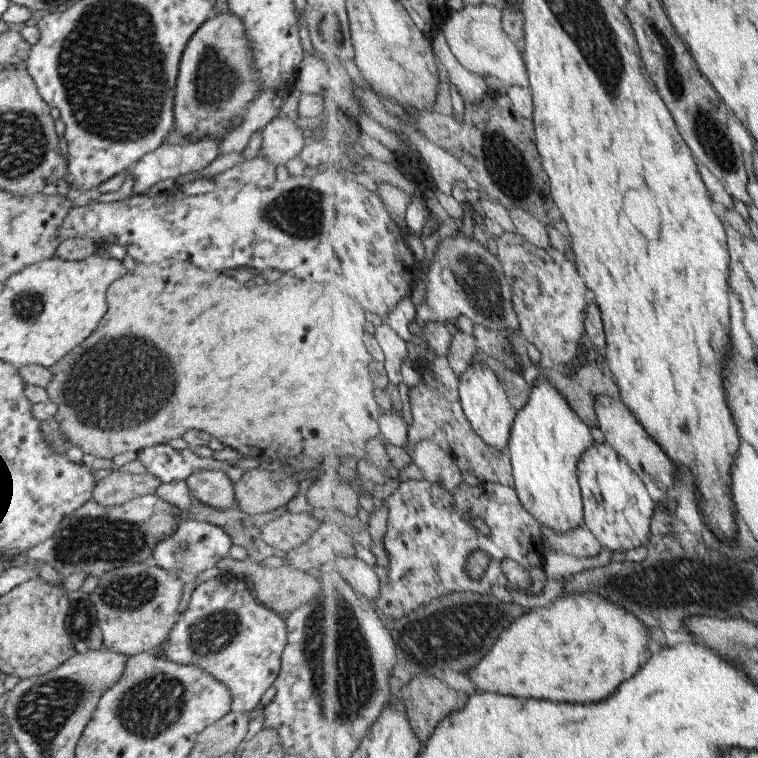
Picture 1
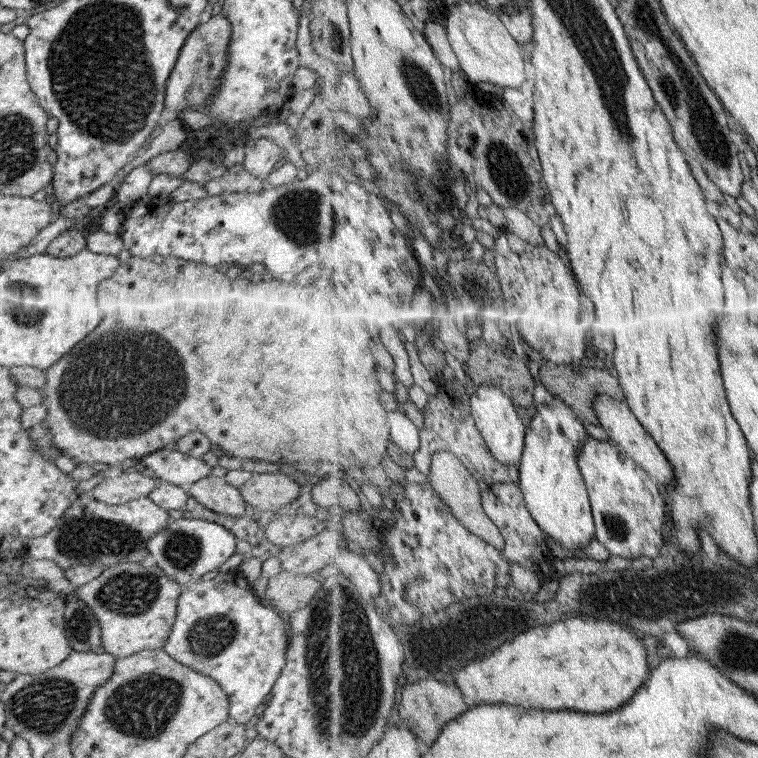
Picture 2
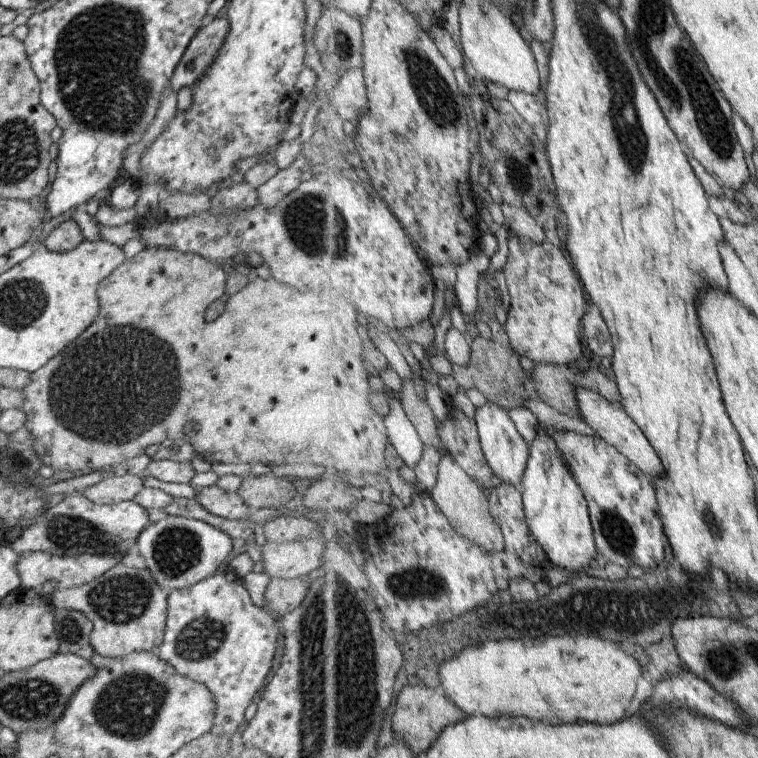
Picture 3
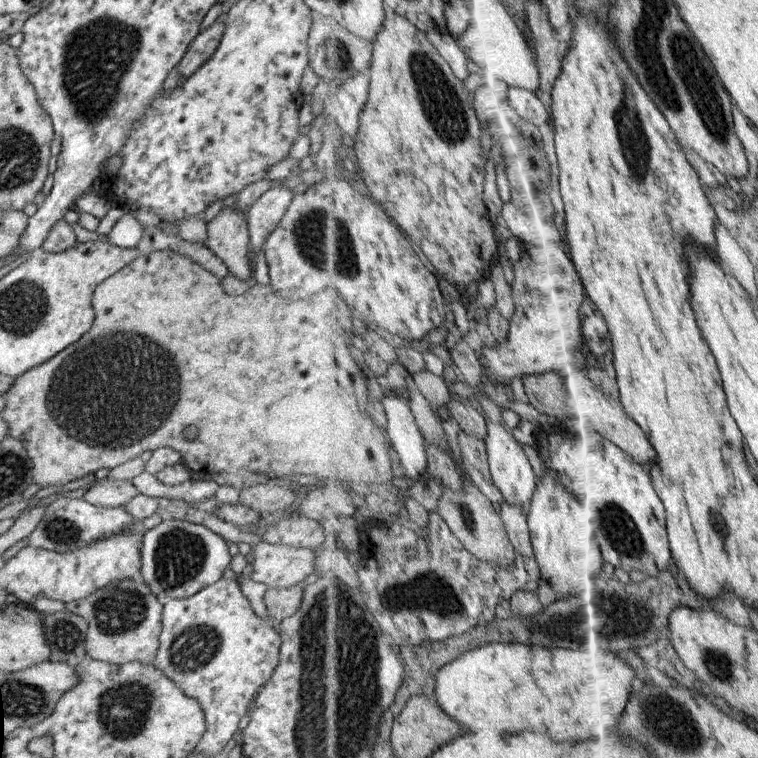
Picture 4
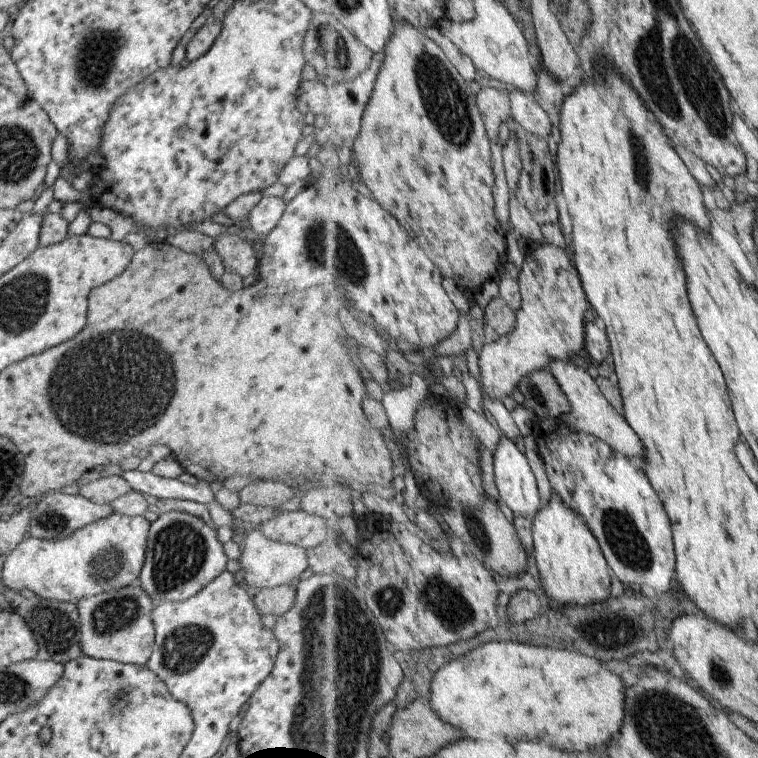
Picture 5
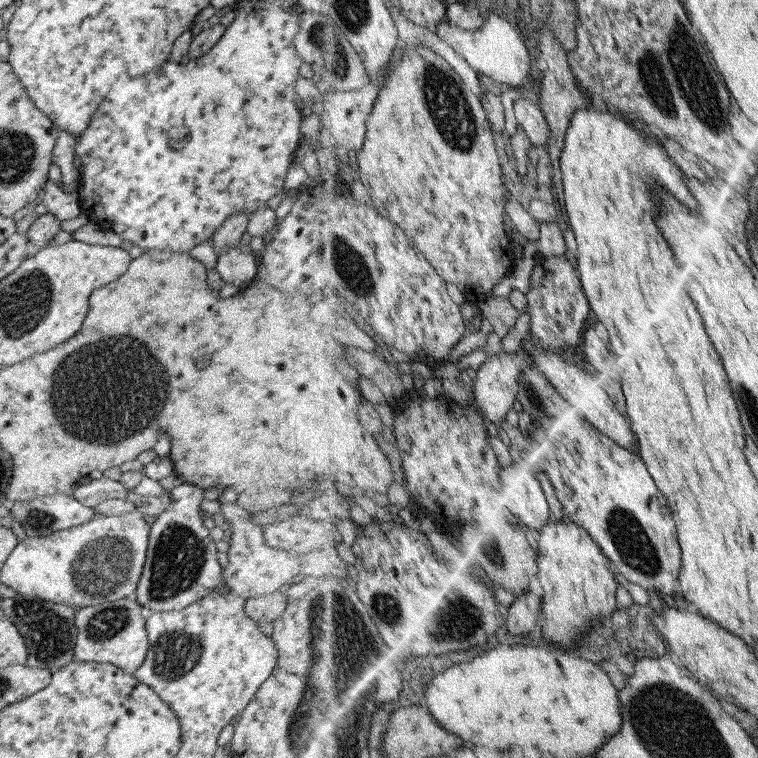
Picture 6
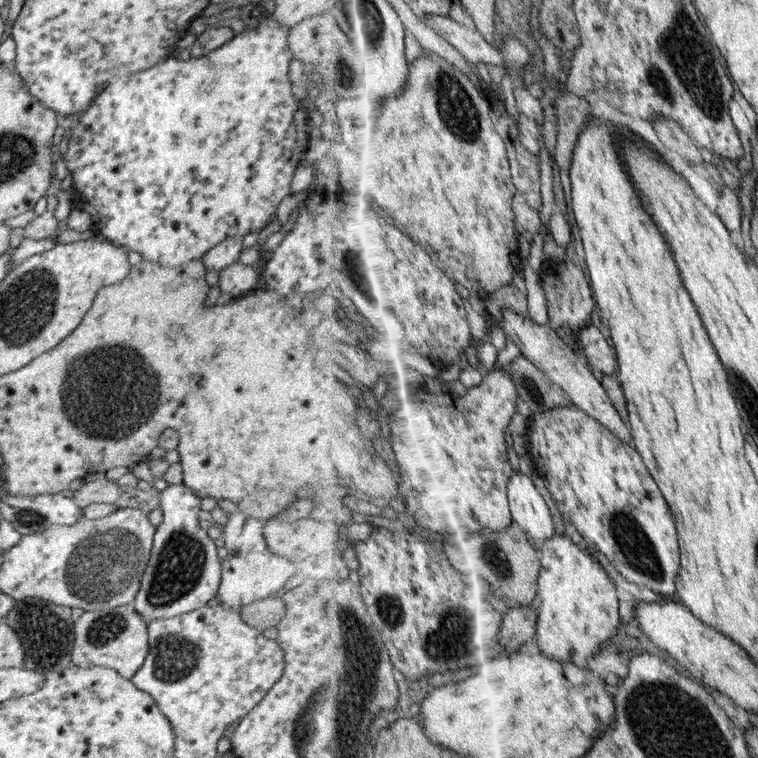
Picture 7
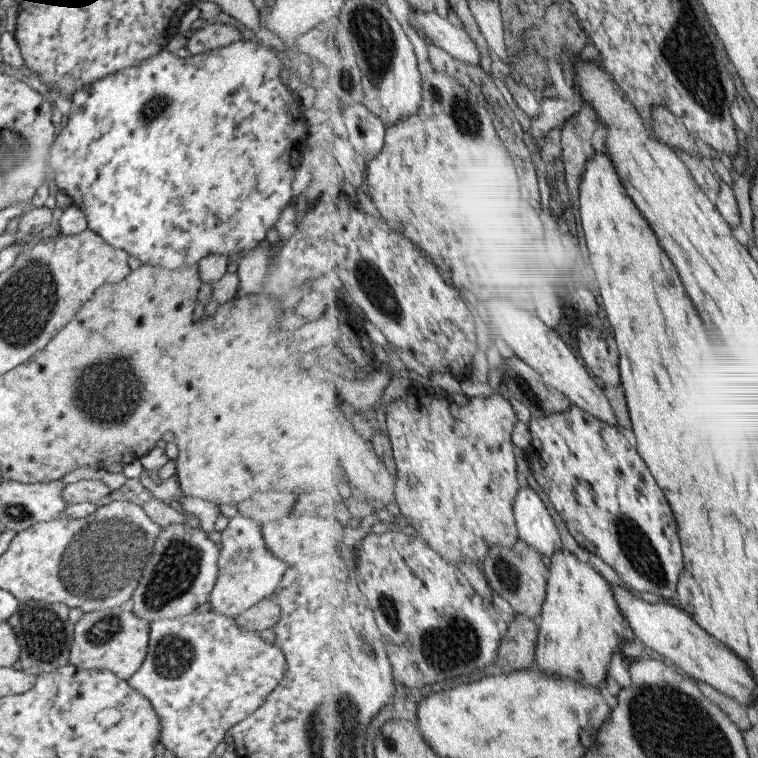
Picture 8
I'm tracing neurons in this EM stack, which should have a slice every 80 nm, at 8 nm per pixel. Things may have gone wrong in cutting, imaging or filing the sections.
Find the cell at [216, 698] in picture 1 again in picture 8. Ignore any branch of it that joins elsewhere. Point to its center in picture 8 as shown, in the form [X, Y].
[77, 751]

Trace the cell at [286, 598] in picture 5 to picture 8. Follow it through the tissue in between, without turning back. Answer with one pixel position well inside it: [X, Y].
[264, 615]

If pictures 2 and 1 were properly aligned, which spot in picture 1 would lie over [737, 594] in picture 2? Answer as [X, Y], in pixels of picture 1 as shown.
[732, 594]

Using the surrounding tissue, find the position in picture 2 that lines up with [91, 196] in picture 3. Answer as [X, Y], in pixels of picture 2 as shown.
[86, 196]

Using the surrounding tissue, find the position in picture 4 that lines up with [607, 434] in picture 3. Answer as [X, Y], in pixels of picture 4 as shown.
[606, 429]

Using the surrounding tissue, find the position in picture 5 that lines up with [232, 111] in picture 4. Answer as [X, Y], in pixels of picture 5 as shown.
[231, 106]

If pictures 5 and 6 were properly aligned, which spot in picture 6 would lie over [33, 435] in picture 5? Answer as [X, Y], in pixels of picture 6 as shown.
[31, 438]

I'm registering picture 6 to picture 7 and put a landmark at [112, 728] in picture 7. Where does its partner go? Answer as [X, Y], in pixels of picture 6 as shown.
[109, 727]

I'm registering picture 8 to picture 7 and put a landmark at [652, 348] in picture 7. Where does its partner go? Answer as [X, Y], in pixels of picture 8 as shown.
[653, 352]

